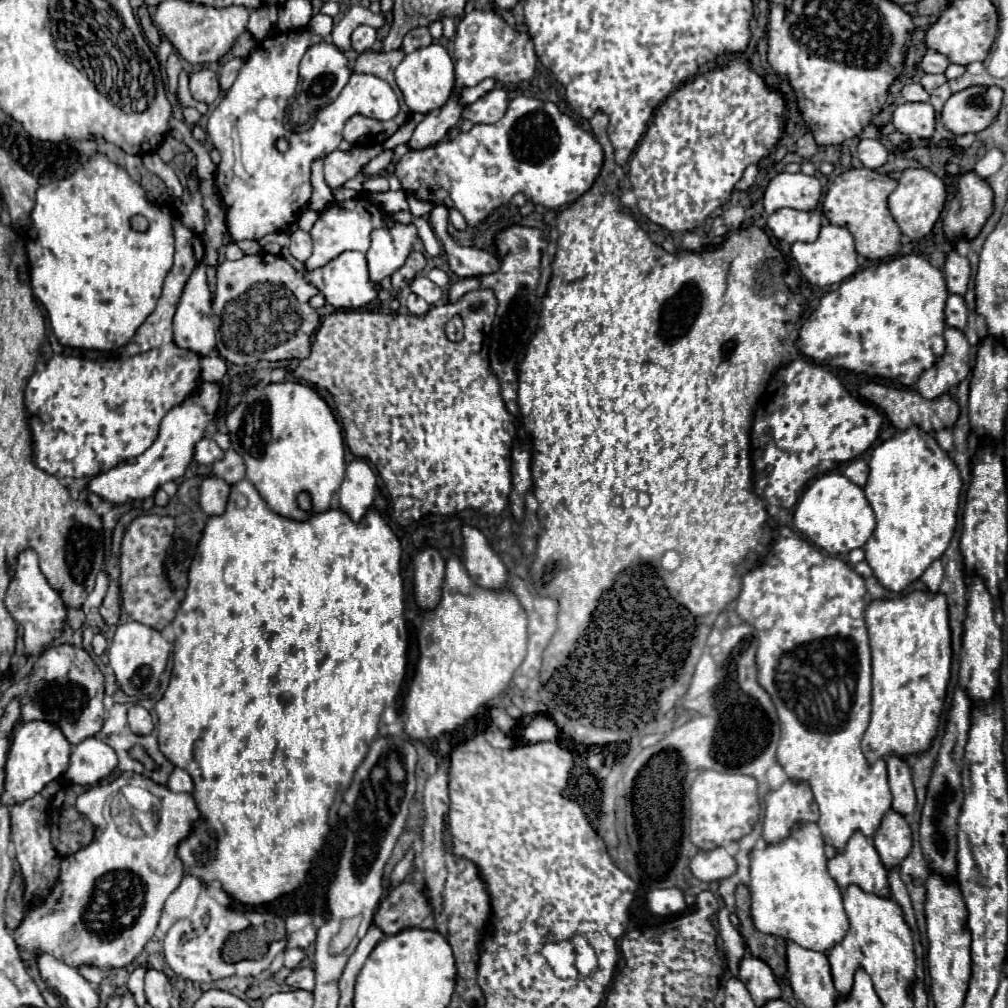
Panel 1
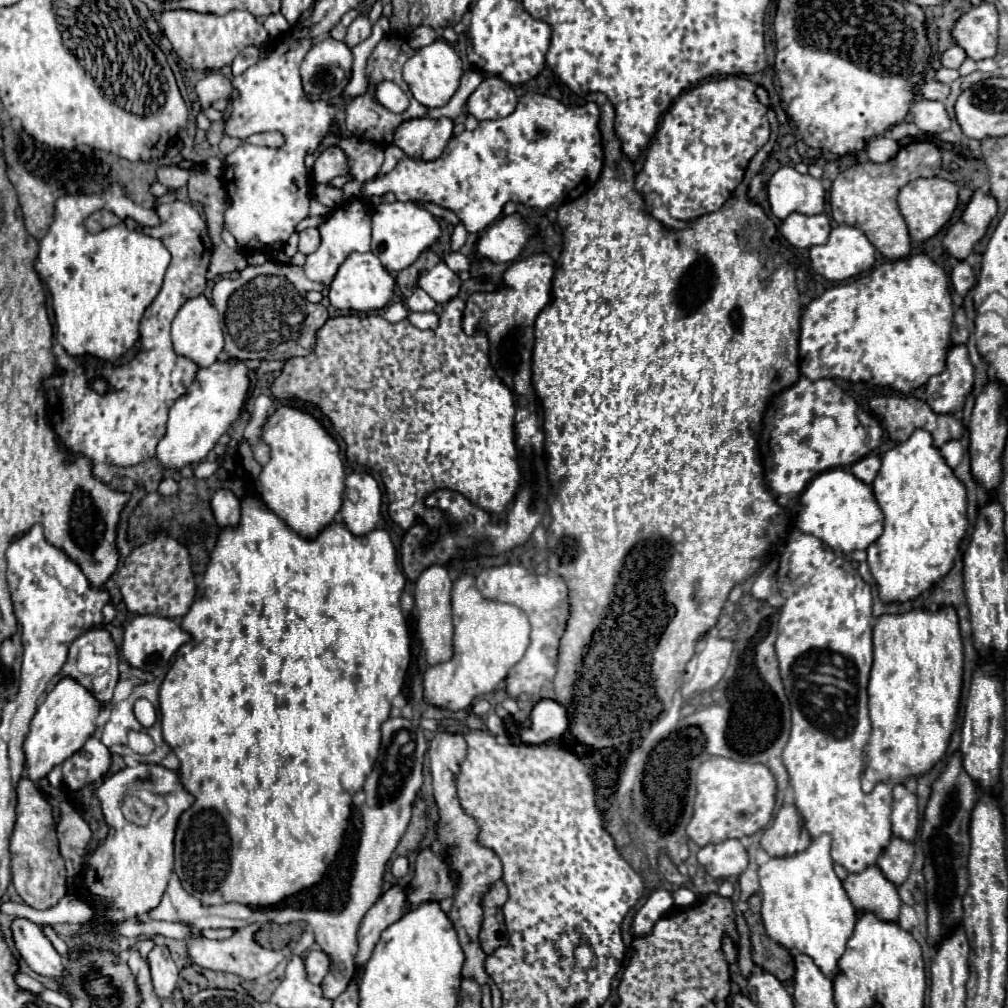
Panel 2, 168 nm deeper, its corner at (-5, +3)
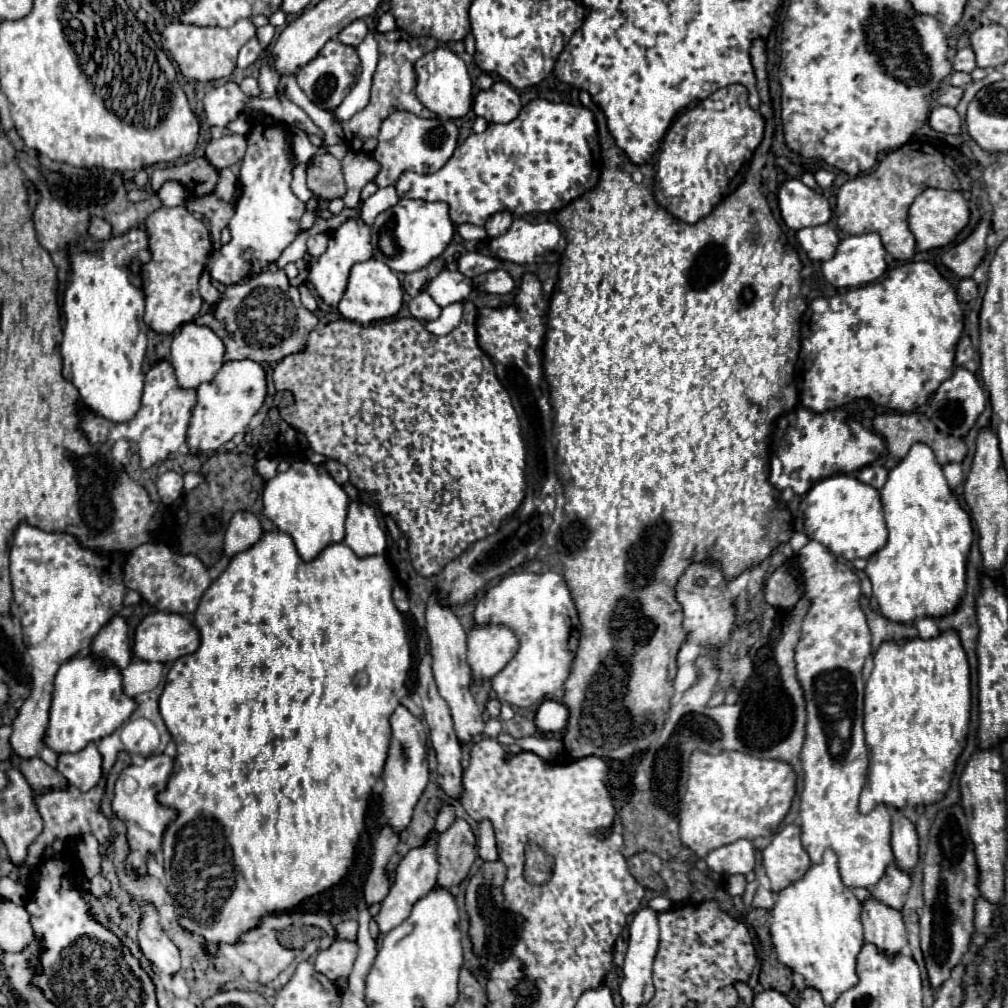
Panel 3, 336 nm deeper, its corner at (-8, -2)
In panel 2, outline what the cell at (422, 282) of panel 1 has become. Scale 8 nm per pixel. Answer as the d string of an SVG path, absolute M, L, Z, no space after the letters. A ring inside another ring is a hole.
M440 261L434 269L426 271L418 279L418 287L424 289L438 305L444 305L452 297L456 297L456 293L460 289L460 279L454 271L448 269L448 265L444 261Z

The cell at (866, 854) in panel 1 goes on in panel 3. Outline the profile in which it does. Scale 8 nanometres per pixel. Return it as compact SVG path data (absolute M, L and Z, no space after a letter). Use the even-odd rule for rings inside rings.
M869 898L863 902L861 922L865 928L865 942L885 950L885 954L899 954L907 947L907 932L901 912Z

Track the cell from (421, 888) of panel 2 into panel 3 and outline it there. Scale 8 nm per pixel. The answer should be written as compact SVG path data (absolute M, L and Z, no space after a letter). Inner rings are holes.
M457 818L447 832L439 836L439 876L437 884L451 888L459 884L477 858L477 836L467 820Z

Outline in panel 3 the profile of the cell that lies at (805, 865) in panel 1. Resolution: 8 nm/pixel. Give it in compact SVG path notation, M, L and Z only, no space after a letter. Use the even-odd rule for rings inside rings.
M827 850L823 862L811 866L799 882L777 894L771 912L771 938L777 958L781 964L801 974L805 984L815 988L827 1006L833 1006L845 990L859 982L855 966L857 954L865 944L859 912L861 902L841 882L833 850Z

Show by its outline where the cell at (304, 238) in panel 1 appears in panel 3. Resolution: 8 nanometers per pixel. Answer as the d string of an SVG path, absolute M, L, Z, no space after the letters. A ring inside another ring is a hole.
M317 234L317 236L311 236L307 240L307 252L311 256L321 256L327 248L327 236L325 234Z

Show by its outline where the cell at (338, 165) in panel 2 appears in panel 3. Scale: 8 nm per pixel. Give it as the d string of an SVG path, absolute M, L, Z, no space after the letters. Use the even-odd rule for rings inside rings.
M317 154L307 166L307 188L319 200L333 200L345 196L345 180L341 162L331 154Z

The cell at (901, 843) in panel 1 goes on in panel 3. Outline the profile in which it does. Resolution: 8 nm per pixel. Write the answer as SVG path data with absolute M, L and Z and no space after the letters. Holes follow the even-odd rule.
M891 864L887 868L885 876L879 880L879 884L873 888L873 896L885 906L889 906L893 910L901 910L905 904L909 886L911 886L909 874L901 872L895 864Z

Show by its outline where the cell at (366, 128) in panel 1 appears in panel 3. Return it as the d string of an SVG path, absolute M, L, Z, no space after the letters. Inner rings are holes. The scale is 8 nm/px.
M393 30L393 32L377 32L375 34L377 38L377 44L379 44L379 64L377 64L377 70L373 74L373 86L371 86L371 100L369 104L357 112L349 122L343 124L343 132L345 132L345 138L347 140L347 146L349 150L357 150L357 152L371 152L377 144L377 134L379 134L379 128L381 128L381 122L397 112L397 110L409 110L421 118L437 118L433 112L429 112L415 96L415 92L403 92L399 88L399 68L403 62L415 62L419 60L425 52L431 52L437 48L437 40L435 38L413 38L409 34L405 34L403 30Z

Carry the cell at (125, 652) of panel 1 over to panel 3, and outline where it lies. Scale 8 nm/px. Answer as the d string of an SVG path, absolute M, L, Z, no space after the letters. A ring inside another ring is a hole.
M153 612L143 618L135 630L135 656L147 662L173 662L185 654L193 654L199 648L199 632L193 622L183 614Z

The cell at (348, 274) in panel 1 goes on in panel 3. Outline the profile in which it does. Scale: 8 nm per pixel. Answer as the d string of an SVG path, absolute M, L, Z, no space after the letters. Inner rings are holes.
M369 258L367 262L355 264L351 268L347 292L337 308L339 308L343 318L359 322L359 324L369 324L375 320L395 316L401 310L401 304L403 304L403 290L401 290L397 274L385 262Z

